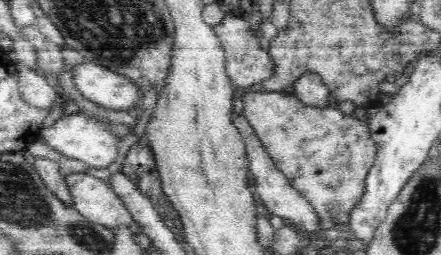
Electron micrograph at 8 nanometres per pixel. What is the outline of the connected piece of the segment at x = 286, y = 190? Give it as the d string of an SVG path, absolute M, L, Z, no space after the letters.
M235 113L233 121L239 133L243 135L249 160L249 170L252 176L254 176L254 192L257 194L258 200L262 203L264 212L268 215L276 215L285 220L290 220L290 223L294 222L294 224L298 224L298 226L302 226L302 228L306 228L310 232L318 232L320 230L320 222L318 222L318 213L315 207L290 182L287 182L284 174L274 166L274 161L262 146L251 123L247 121L243 113Z

